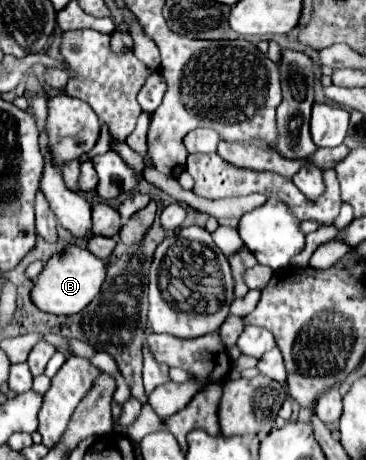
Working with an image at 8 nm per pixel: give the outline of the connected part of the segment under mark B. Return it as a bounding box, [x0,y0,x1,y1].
[31,246,107,316]

